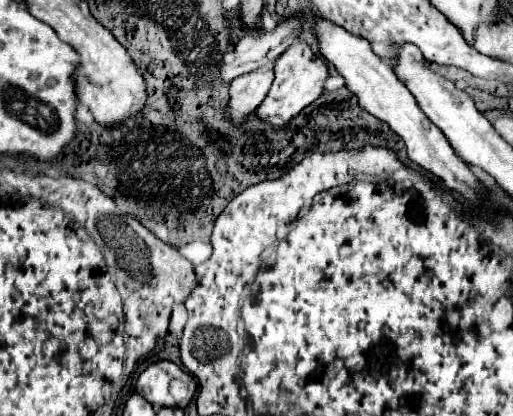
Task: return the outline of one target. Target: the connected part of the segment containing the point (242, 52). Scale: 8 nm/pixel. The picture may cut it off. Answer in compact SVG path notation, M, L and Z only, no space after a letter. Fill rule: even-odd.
M296 19L280 23L274 31L262 29L256 35L254 33L244 35L242 39L238 39L234 47L236 59L232 63L222 63L218 77L224 83L232 83L236 77L276 61L298 35L300 35L300 23Z

